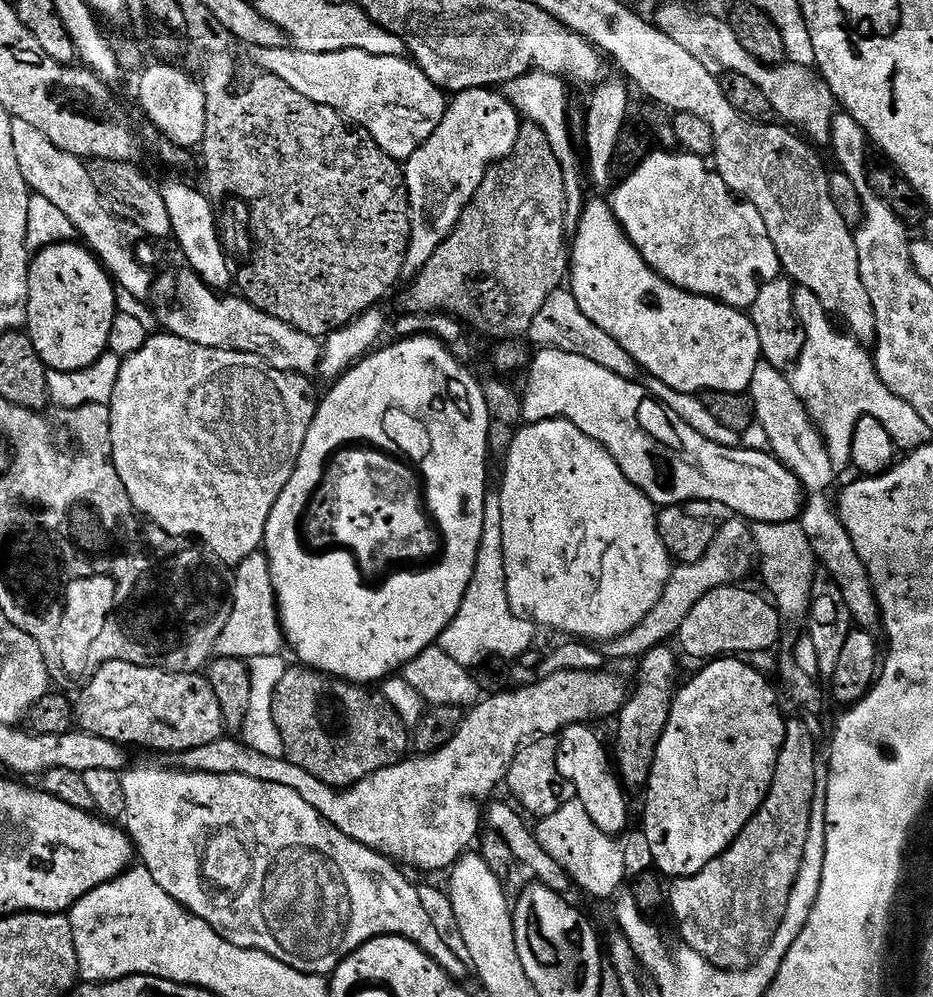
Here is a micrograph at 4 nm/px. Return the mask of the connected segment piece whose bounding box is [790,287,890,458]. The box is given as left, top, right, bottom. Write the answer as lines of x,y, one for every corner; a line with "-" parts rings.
797,287
792,293
796,316
800,319
800,326
804,334
804,345
800,355
796,357
790,368
790,390
793,395
802,394
806,396
805,410
813,424
816,425
821,437
826,441
826,450
833,458
847,453
852,446
852,427
860,418
860,408
868,408
866,416
872,415
872,408
880,408
880,404
872,404
872,396
884,396
884,408
888,408
888,394
890,390
887,385
876,379
876,369
871,355
863,352
861,341
851,335
836,332
831,324
829,313
825,312
822,302
810,290

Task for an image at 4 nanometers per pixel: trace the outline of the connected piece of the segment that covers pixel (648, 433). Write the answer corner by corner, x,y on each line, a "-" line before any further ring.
541,347
540,352
531,357
530,363
527,365
526,373
528,372
528,381
525,382
524,388
522,387
522,395
520,398
520,414
525,421
535,422
537,420
554,420
563,418
569,420
574,426
578,426
578,430
582,430
582,434
586,434
594,442
598,442
604,447
608,453
614,458
614,462
618,462
618,466
622,470
622,474
626,474
626,478
631,484
636,485
653,505
656,506
680,506
685,502
684,500
772,500
773,517
788,518
793,514
792,508
788,504
792,504
796,500
796,495
801,495
802,489
799,480
789,470
788,467
782,463
777,456
773,456
771,451
763,450
759,452
756,448
744,448
745,446
728,447
720,445
718,442
712,441
710,438
703,437
702,434
694,430
693,427
688,426
677,414
671,412
670,409
665,408
655,396
651,396
643,383
636,380
628,380
626,377
611,372
611,370
604,368
599,364
596,358
591,355
580,356
579,351
566,352
562,348
546,348

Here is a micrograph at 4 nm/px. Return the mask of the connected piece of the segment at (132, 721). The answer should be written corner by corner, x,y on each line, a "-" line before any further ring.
105,660
104,677
100,684
92,684
80,697
74,700
74,720
83,731
91,736
101,736
115,744
141,744
144,748
154,748
158,752
179,754
191,748
204,746
225,735
222,706
211,689
204,674
195,676
195,671
168,672
164,668
148,668
144,664
135,664
125,660

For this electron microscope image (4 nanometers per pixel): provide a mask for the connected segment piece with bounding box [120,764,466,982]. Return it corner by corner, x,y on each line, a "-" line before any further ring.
140,764
137,768
130,768
120,777
122,790
125,791
122,824
128,835
132,837
139,863
146,870
150,870
150,874
154,874
154,882
158,882
158,886
162,886
162,890
166,890
170,898
174,898
186,911
193,912
195,916
205,920
219,936
226,938
234,946
257,948
259,952
278,958
278,962
286,962
286,966
294,966
294,970
328,974
341,957
368,940
373,940
375,936
401,936
410,943
417,944
453,980
463,981
465,961
460,960
458,954
454,954
454,950
450,950
450,946
442,942
438,930
434,930
434,922
430,922
430,914
426,914
426,909
422,907
417,885
412,885
396,869
399,867
389,857
375,852
373,848
367,848
365,844
354,842
349,836
337,830
329,820
323,820
318,810
314,810
310,802
294,794
294,790
286,790
286,786
274,786
270,782
258,782
258,778
246,778
242,774
206,774
181,770
179,767
159,768
156,764

